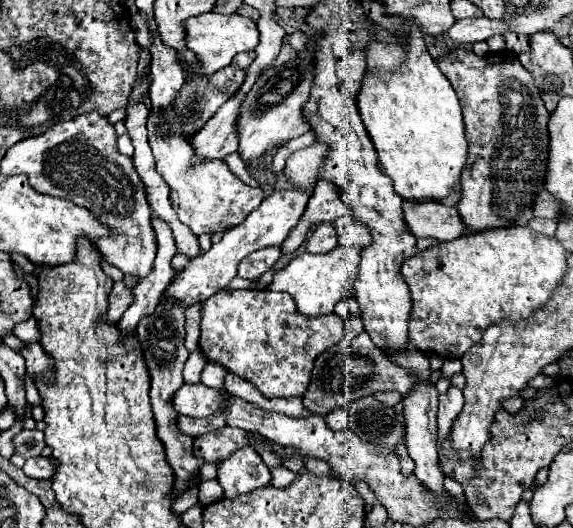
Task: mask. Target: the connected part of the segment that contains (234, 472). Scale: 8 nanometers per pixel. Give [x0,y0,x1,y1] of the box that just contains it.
[216,446,272,498]

